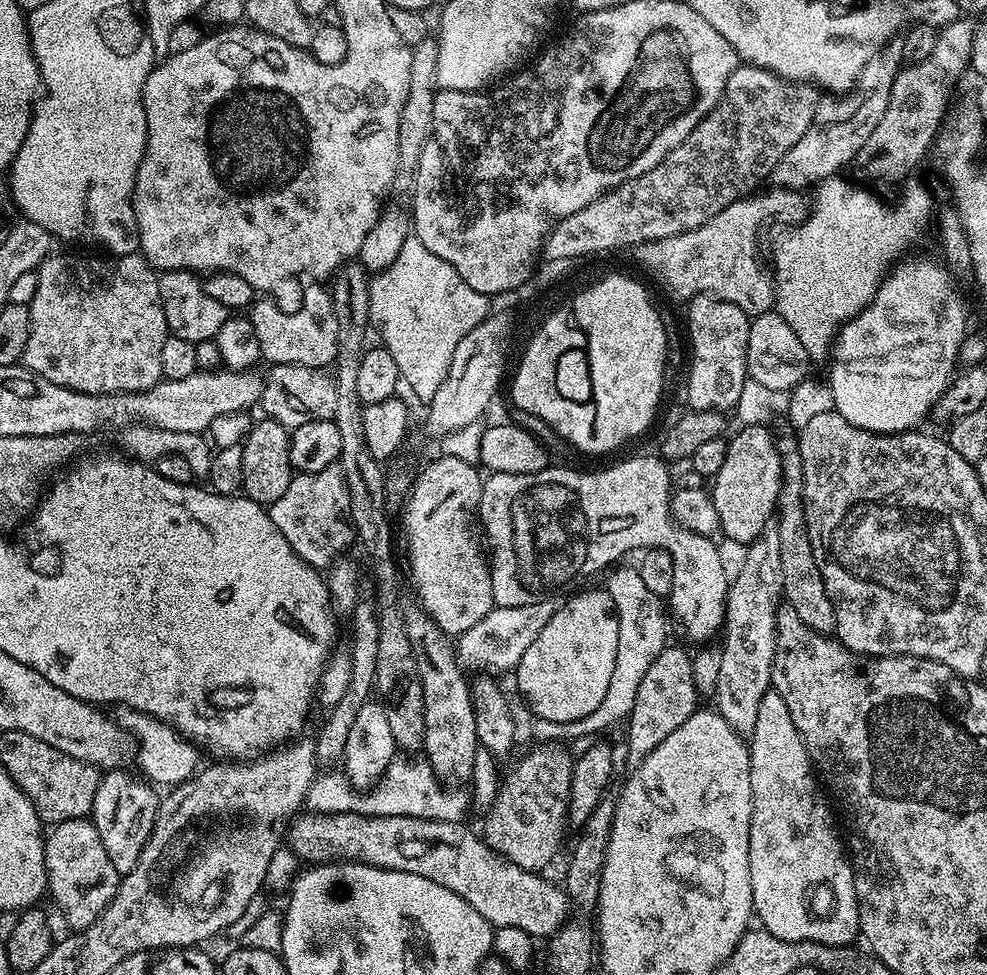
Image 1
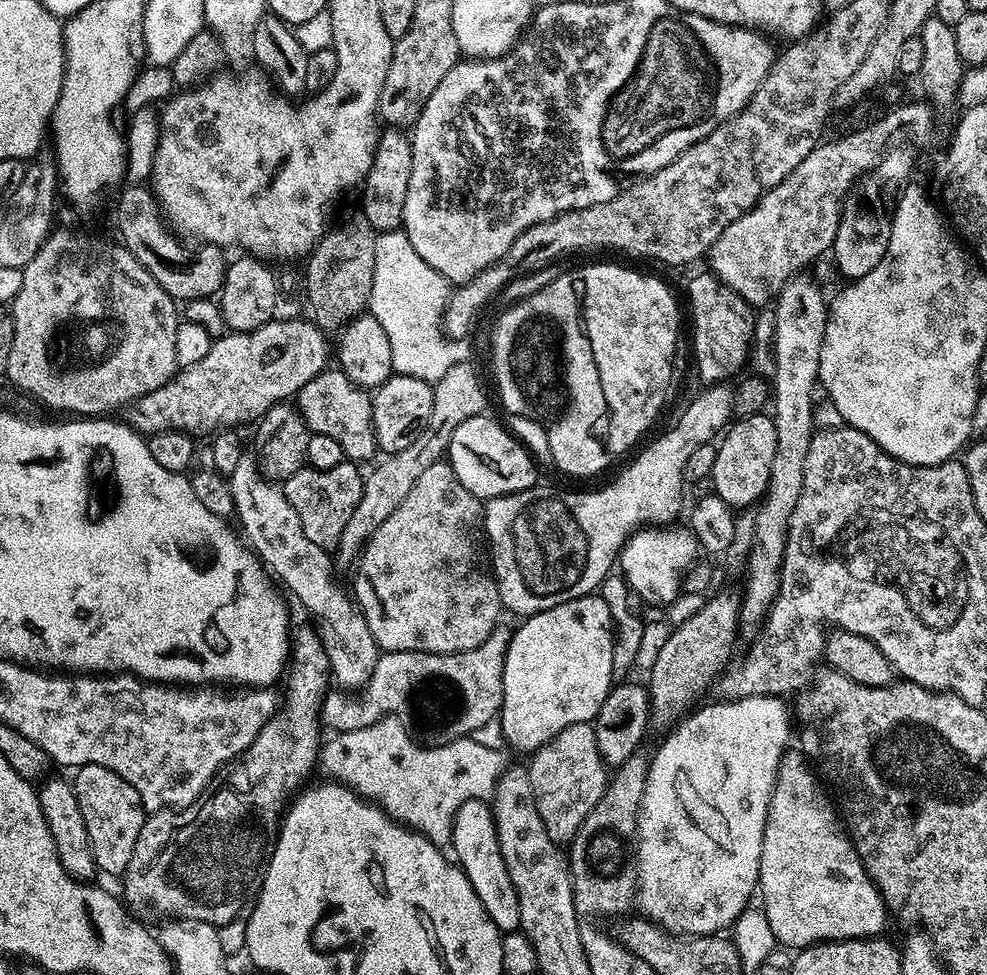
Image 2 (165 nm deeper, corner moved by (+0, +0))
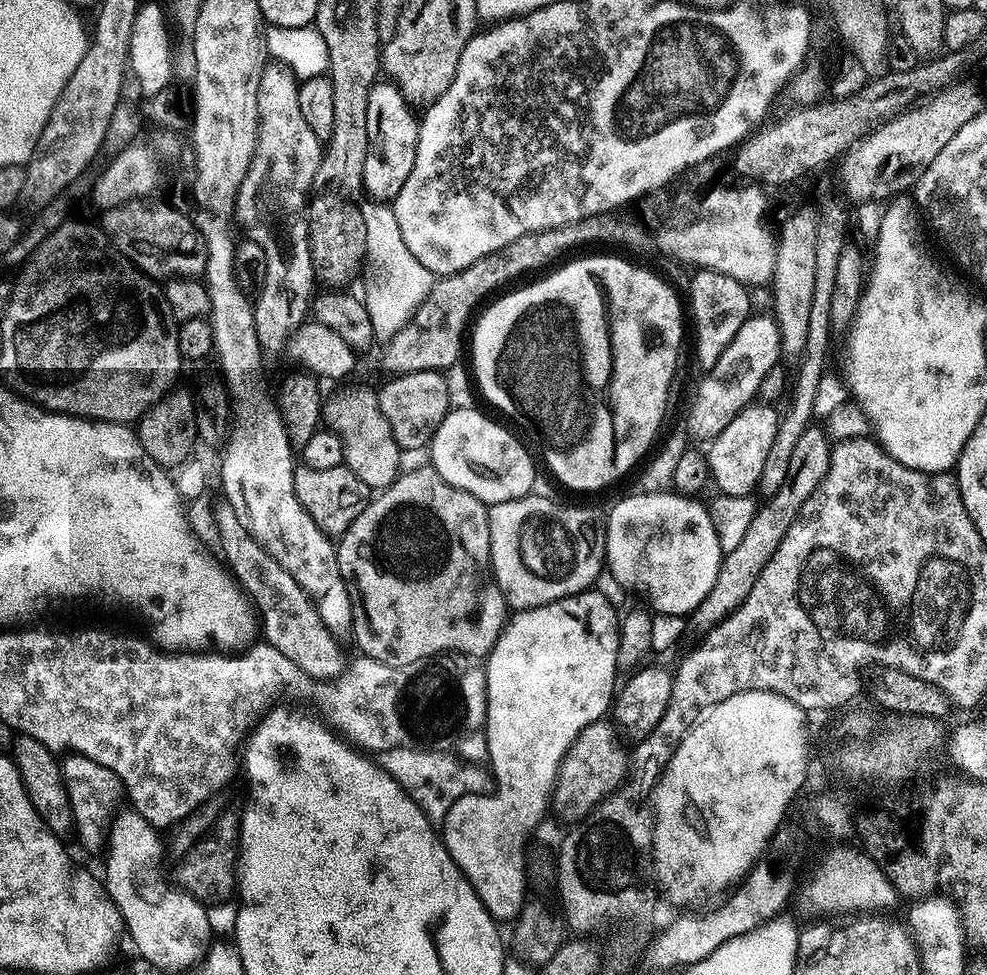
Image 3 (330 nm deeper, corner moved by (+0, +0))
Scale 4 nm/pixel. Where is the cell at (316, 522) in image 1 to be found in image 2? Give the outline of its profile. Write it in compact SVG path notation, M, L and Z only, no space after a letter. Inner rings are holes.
M352 462L339 464L330 470L305 466L299 468L289 480L283 481L284 494L298 514L302 530L315 545L332 550L339 544L342 530L346 530L346 522L350 522L350 516L362 498L364 476L356 468L359 467Z

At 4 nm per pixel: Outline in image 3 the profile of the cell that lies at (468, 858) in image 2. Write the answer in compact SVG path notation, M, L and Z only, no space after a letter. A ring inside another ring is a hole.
M589 590L579 592L576 596L567 596L561 600L555 600L549 604L543 604L537 608L525 608L517 611L504 625L498 642L486 657L487 673L487 721L486 733L488 737L488 759L487 763L492 764L492 772L496 775L496 796L488 800L488 804L476 804L473 808L464 808L460 813L449 815L442 828L442 839L447 846L448 852L454 858L454 862L462 870L462 874L472 884L472 889L478 894L478 898L486 906L486 910L497 922L515 921L520 915L526 903L524 896L524 880L526 881L526 853L530 848L530 841L533 839L537 826L549 815L552 795L556 791L556 778L560 774L560 763L568 753L568 748L578 738L578 734L586 726L590 726L595 720L605 719L604 711L611 709L614 704L614 693L618 688L618 669L616 659L618 658L620 623L617 609L607 600L601 592Z

